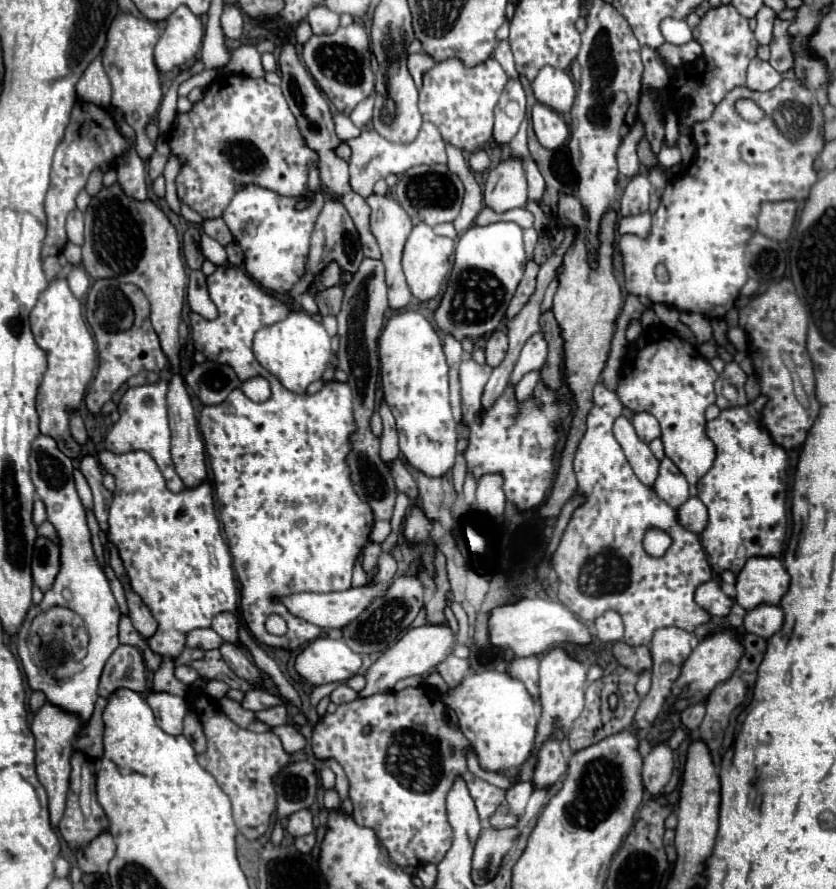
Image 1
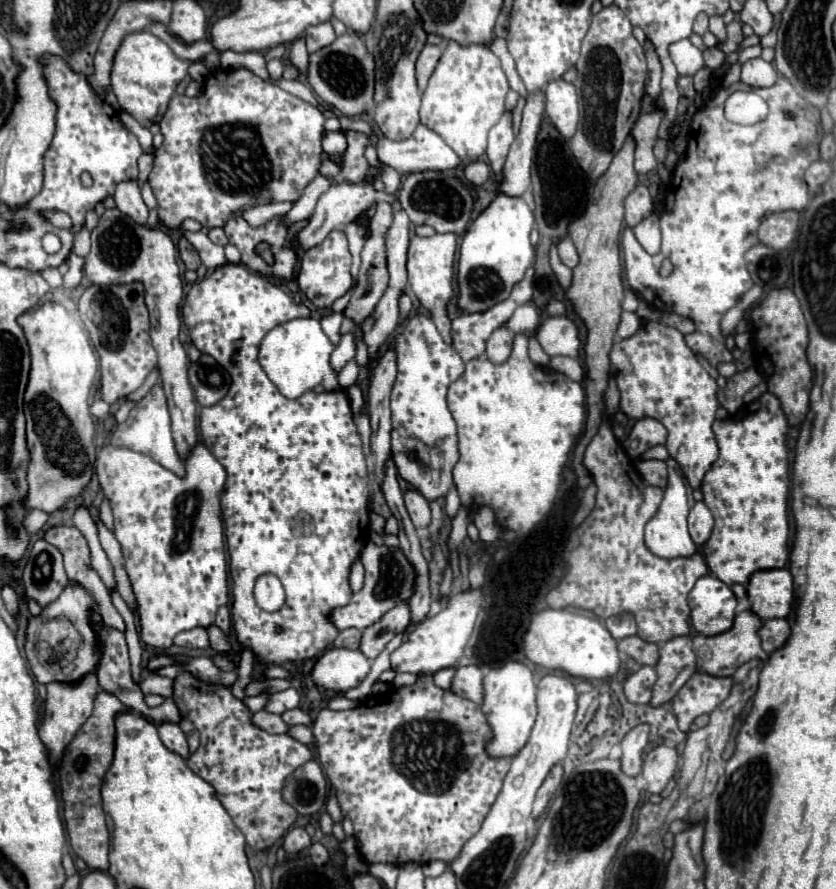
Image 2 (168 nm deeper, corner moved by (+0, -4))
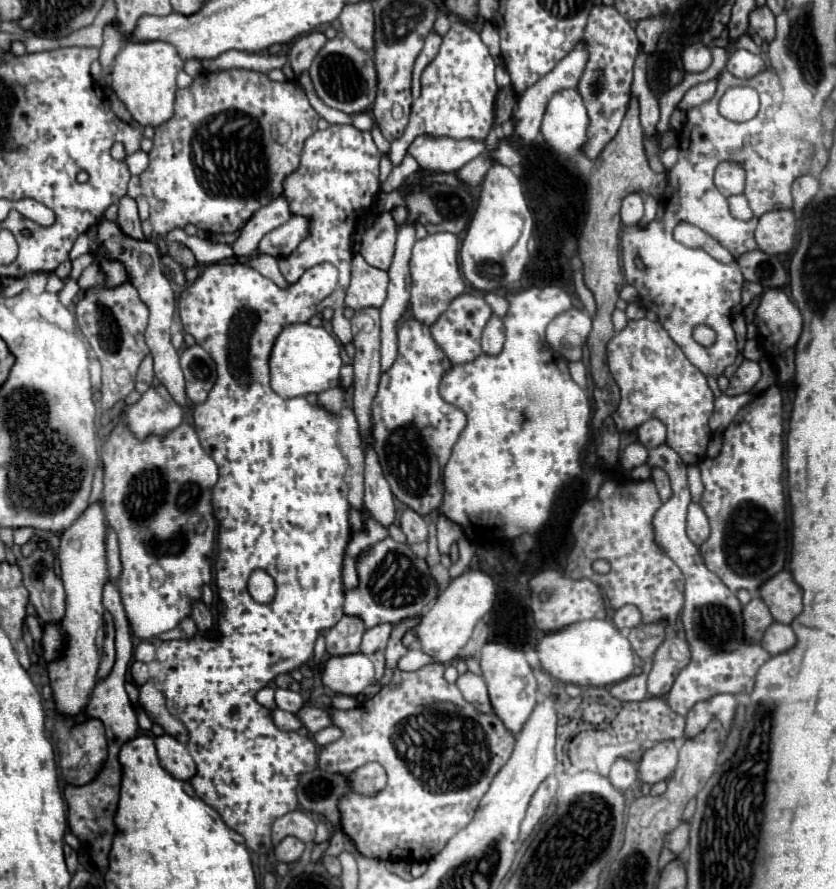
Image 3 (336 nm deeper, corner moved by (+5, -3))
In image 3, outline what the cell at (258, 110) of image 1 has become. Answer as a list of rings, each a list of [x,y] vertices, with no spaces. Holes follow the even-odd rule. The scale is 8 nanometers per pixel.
[[[228,69],[200,73],[190,87],[176,91],[174,115],[156,127],[150,165],[140,175],[142,195],[150,203],[150,223],[154,233],[168,235],[172,229],[186,227],[188,223],[206,233],[232,233],[240,229],[258,209],[282,195],[284,179],[298,169],[304,141],[316,131],[316,121],[320,115],[312,109],[296,81],[276,83],[264,73],[254,73],[258,71]]]

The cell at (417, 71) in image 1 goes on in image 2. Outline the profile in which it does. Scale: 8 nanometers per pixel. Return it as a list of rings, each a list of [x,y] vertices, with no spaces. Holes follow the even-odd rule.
[[[425,44],[423,52],[419,54],[417,59],[417,84],[421,92],[425,90],[427,80],[431,76],[431,72],[435,70],[439,58],[441,58],[441,48],[433,46],[433,44]]]

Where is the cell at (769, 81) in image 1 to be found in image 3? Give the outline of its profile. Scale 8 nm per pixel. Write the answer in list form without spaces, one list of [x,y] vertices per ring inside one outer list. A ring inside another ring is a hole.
[[[738,49],[734,55],[730,55],[726,69],[732,75],[740,77],[740,79],[752,79],[752,77],[756,77],[758,73],[762,73],[766,69],[766,63],[764,63],[764,59],[760,55]]]

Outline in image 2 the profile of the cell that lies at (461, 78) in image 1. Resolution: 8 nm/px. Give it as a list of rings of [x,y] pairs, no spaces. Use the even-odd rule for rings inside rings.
[[[447,40],[447,46],[443,48],[443,56],[441,56],[435,72],[429,78],[427,90],[423,92],[421,124],[431,128],[433,132],[437,132],[459,156],[463,156],[465,162],[477,160],[485,154],[489,130],[499,122],[499,118],[505,112],[505,94],[507,92],[509,92],[509,84],[507,84],[507,78],[501,70],[501,62],[489,50],[489,46],[485,46],[485,44],[461,46],[453,40]]]

